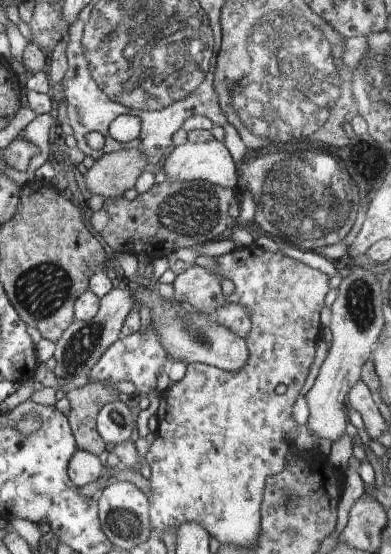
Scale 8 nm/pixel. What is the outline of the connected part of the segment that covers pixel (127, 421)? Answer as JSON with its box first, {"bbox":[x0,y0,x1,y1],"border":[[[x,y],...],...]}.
{"bbox":[96,400,135,446],"border":[[[117,400],[107,403],[96,418],[96,429],[108,446],[123,443],[133,434],[135,420],[129,405]]]}

